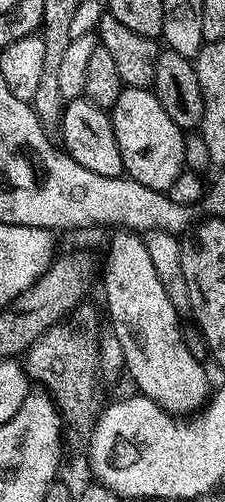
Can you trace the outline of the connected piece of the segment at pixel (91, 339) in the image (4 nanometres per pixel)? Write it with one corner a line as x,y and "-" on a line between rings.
89,301
82,302
77,310
72,312
71,317
64,321
54,323
29,346
24,352
23,366
26,375
38,388
44,389
53,396
57,407
61,411
61,418
64,426
73,431
78,431
81,437
88,436
93,430
98,415
103,410
103,403
97,400
97,379
99,380
99,330
97,331
97,311
89,304

